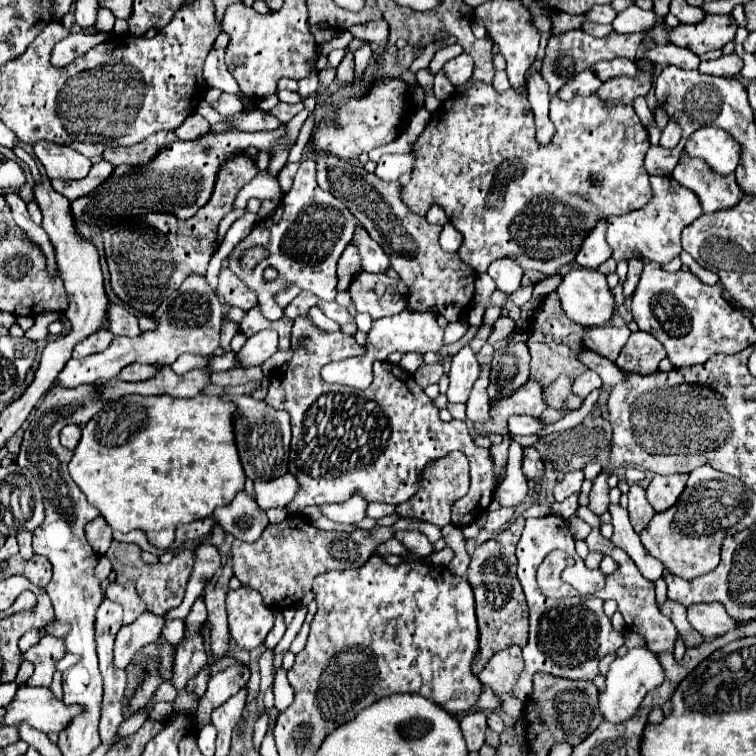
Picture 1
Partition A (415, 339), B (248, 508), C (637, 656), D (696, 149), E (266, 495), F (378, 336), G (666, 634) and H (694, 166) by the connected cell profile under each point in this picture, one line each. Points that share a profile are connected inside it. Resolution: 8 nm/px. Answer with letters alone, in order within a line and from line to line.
A F
B
C
D
E
G
H

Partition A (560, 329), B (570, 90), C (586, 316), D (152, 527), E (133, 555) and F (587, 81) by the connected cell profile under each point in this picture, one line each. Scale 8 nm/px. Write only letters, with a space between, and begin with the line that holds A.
A
B F
C
D
E

